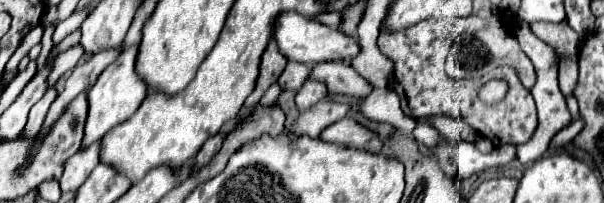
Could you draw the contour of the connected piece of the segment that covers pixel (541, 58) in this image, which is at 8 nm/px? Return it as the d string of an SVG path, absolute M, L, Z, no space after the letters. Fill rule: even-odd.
M515 18L515 22L513 22L513 30L515 30L515 36L517 36L519 44L521 44L521 50L531 58L531 62L533 62L533 66L535 66L535 72L537 72L537 82L535 82L535 86L531 88L531 94L533 94L535 104L537 104L539 126L537 126L533 138L531 138L529 142L525 142L525 144L519 144L519 148L517 148L517 160L519 160L523 166L531 166L533 162L537 162L537 160L543 158L543 154L545 154L547 148L549 148L551 138L555 136L555 132L559 132L561 128L565 128L565 126L571 122L571 114L569 114L569 110L567 110L565 96L563 96L561 90L559 90L559 80L557 80L557 56L555 56L553 48L549 48L543 40L539 40L539 38L531 32L529 24L523 22L523 20L519 20L519 18Z

